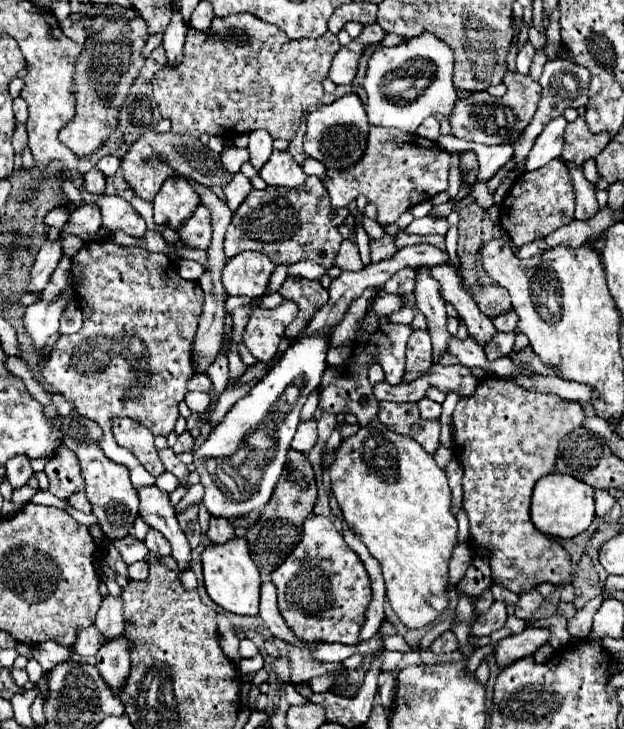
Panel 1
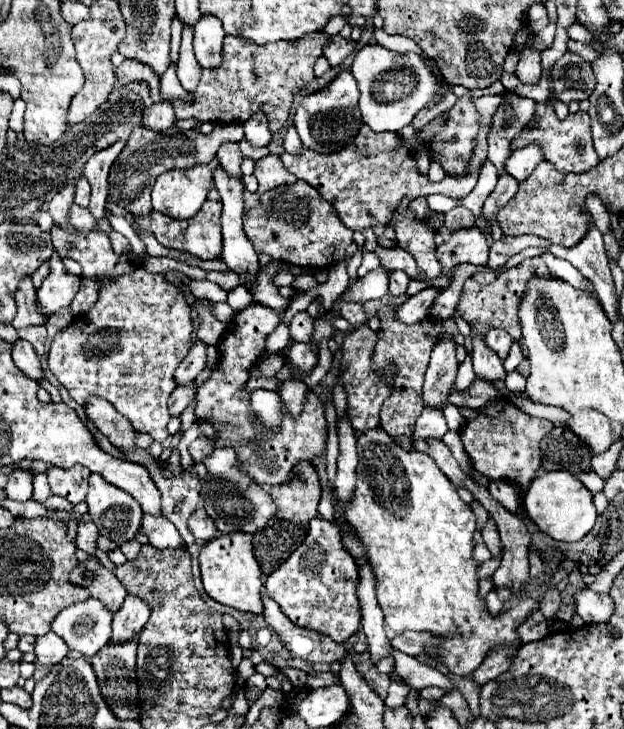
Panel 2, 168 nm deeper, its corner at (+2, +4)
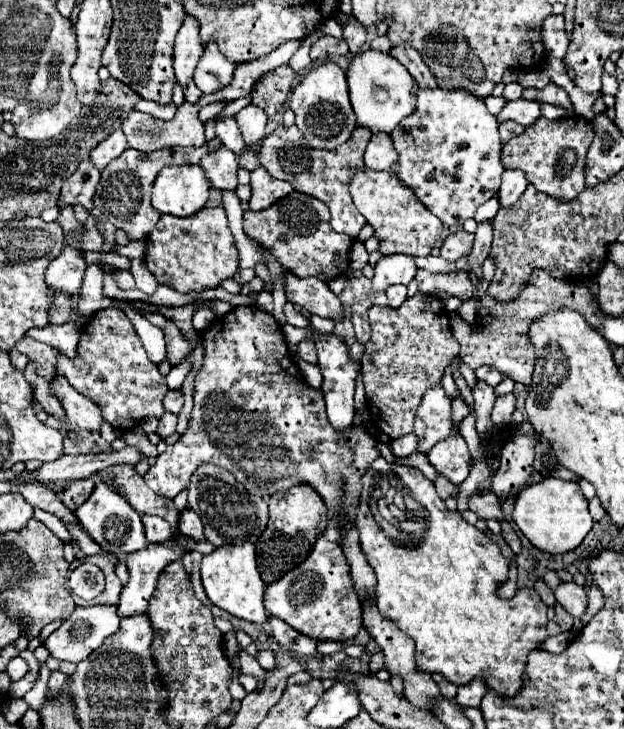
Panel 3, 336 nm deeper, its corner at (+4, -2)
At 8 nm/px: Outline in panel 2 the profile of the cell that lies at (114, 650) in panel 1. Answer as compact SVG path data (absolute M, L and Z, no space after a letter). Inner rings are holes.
M127 594L127 598L123 600L123 606L119 608L119 612L115 612L113 618L113 642L119 640L129 640L131 636L139 634L145 626L145 622L151 616L151 608L147 606L147 602L143 602L137 596Z

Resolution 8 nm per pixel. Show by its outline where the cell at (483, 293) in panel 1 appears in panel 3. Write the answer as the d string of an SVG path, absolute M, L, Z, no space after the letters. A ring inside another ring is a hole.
M537 268L521 288L519 296L509 302L497 302L490 312L483 315L477 314L475 322L469 324L465 318L461 318L459 312L451 312L451 330L455 340L461 344L459 358L473 370L487 364L497 368L501 374L507 374L515 382L521 382L529 386L531 374L533 374L533 346L527 340L529 324L543 316L549 308L561 308L569 306L577 312L581 312L587 322L595 328L601 326L599 316L595 314L595 306L591 304L591 292L587 286L571 282L571 280L555 280L549 272Z

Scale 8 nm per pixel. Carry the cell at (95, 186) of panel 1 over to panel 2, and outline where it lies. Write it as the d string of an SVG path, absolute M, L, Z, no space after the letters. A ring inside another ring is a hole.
M77 178L77 192L75 192L75 204L87 208L89 206L89 184L85 182L85 178Z

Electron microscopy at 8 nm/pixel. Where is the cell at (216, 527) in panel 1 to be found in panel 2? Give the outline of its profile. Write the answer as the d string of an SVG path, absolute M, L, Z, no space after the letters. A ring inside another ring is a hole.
M197 508L195 514L191 514L191 518L189 518L189 530L201 542L209 542L209 540L213 540L219 534L215 524L211 522L211 518L205 514L203 508Z

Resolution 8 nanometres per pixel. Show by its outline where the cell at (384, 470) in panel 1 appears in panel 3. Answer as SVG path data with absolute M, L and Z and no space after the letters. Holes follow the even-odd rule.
M379 456L377 460L373 460L373 464L369 464L369 470L361 476L361 486L363 488L361 488L361 496L359 496L355 524L357 524L359 532L361 532L361 548L365 548L365 554L369 556L369 564L373 564L373 570L377 574L377 608L379 608L379 614L383 618L395 622L399 630L403 630L407 636L411 636L415 640L417 664L421 664L421 668L425 668L425 672L439 672L443 678L447 678L455 686L467 684L473 678L485 678L487 686L491 690L497 690L497 694L515 696L519 692L519 688L521 688L521 678L523 678L523 668L525 668L527 654L531 650L539 648L539 642L543 642L547 638L547 632L545 632L547 604L539 598L539 594L533 588L519 590L511 600L497 598L495 586L499 582L507 580L507 570L509 570L509 564L503 558L499 544L493 542L493 538L487 536L483 530L479 530L473 524L465 522L457 510L451 512L445 506L445 500L437 494L435 484L421 470L411 468L411 466L393 464L393 462L387 462L383 456Z

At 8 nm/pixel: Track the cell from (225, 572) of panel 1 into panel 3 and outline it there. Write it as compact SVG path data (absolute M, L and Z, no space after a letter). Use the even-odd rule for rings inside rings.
M245 542L241 546L221 546L215 548L209 556L203 556L201 560L201 580L203 588L207 592L207 598L223 608L225 612L249 620L249 622L265 622L267 610L263 606L263 590L265 584L259 576L257 564L255 564L255 546Z

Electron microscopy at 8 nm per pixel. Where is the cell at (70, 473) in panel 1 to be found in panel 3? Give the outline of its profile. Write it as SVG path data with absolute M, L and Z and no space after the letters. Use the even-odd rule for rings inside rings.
M83 478L83 480L71 480L61 492L59 492L59 500L69 508L69 510L77 510L93 492L95 482L91 478Z

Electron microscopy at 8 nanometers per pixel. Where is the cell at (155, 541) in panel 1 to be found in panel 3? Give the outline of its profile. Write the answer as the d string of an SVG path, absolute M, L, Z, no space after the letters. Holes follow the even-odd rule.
M143 516L143 526L151 544L163 544L173 536L169 524L161 516Z

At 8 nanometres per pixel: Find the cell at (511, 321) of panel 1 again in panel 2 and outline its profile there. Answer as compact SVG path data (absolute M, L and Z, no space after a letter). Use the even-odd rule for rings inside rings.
M489 330L489 334L487 334L487 348L491 348L491 350L495 350L495 354L499 354L499 358L501 358L501 362L507 358L507 354L509 354L509 350L511 350L511 336L507 336L503 330Z

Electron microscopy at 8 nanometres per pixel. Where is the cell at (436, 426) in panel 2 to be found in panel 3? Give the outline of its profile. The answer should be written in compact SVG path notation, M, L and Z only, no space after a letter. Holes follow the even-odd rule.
M413 432L407 434L407 436L401 436L397 440L391 440L391 452L395 456L399 456L399 458L413 454L417 450L417 446L419 446L419 440L417 440L417 436Z

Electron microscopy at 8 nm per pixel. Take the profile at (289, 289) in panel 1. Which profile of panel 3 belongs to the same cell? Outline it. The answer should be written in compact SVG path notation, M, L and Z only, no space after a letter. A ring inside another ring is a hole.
M311 338L301 340L297 344L297 354L299 354L299 358L303 358L309 364L317 364L317 348L315 348L315 342Z

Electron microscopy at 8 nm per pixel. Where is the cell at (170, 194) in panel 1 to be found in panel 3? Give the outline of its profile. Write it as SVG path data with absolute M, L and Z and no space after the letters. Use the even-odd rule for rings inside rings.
M195 164L163 168L153 184L153 208L171 216L193 216L209 198L209 180Z

